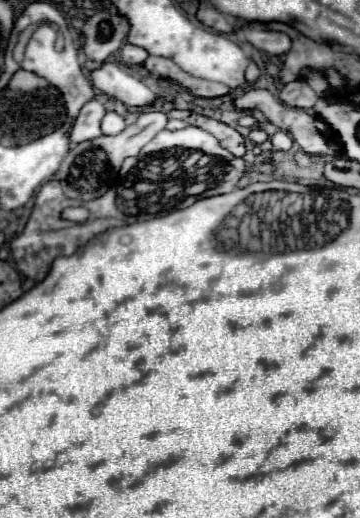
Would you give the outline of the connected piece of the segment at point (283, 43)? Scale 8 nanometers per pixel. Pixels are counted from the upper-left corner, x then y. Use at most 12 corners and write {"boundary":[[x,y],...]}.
{"boundary":[[245,25],[243,35],[253,47],[271,55],[291,49],[287,33]]}

